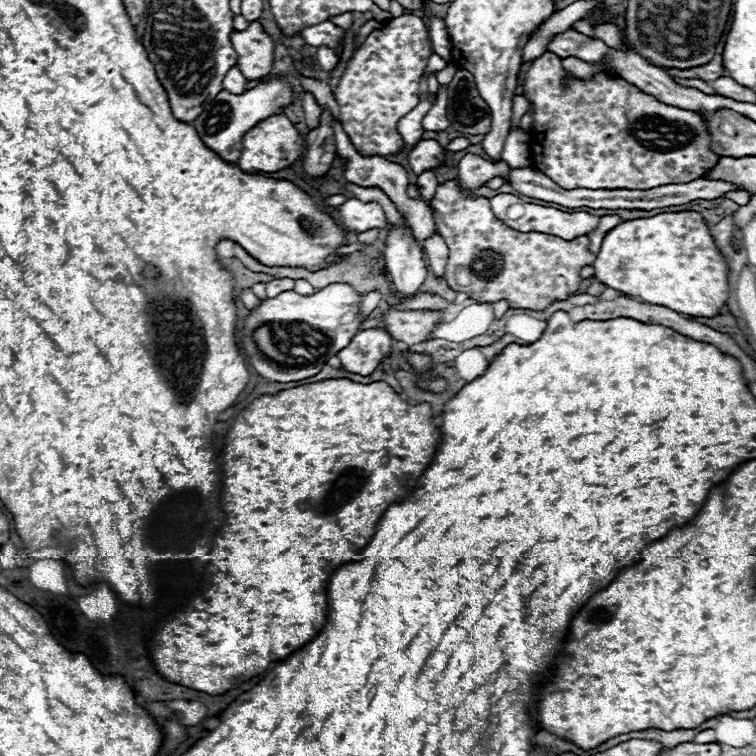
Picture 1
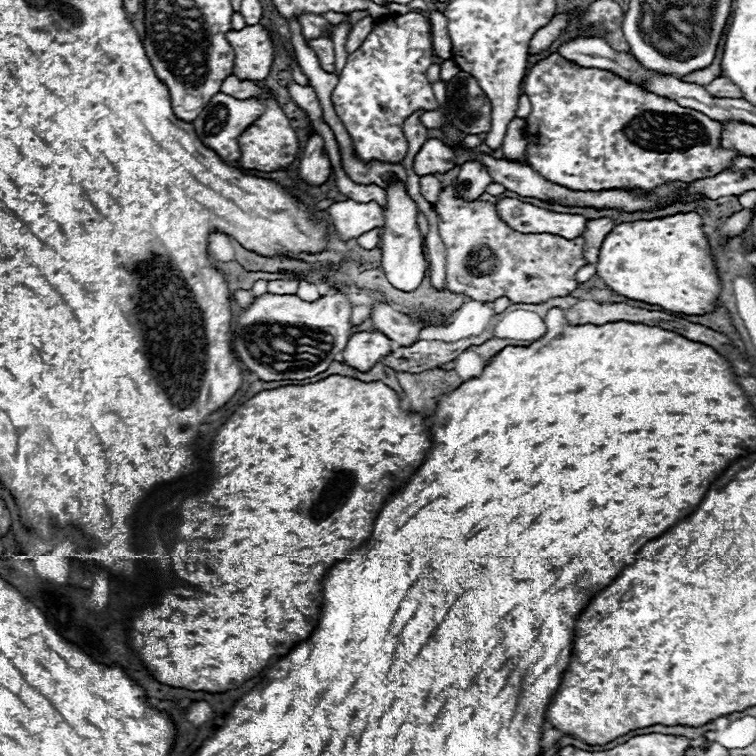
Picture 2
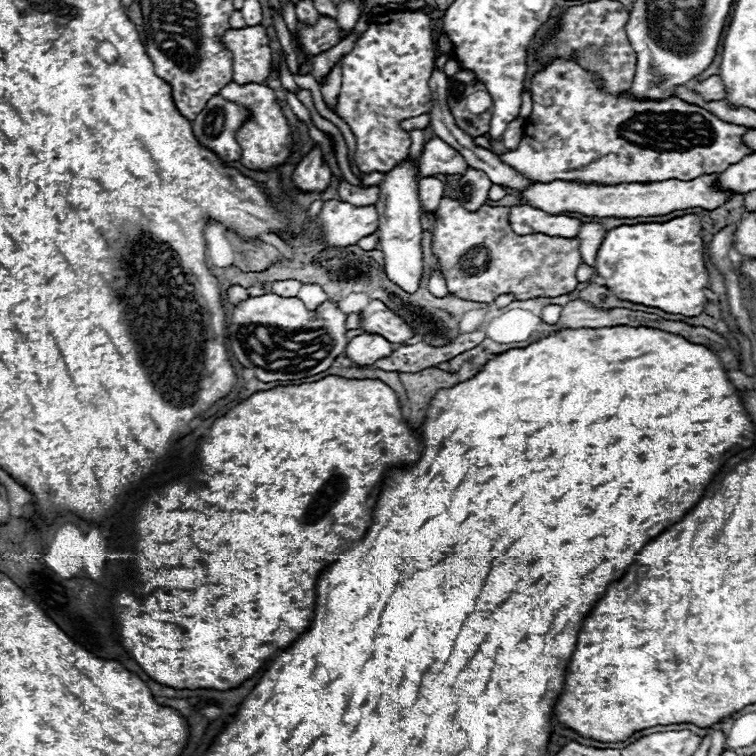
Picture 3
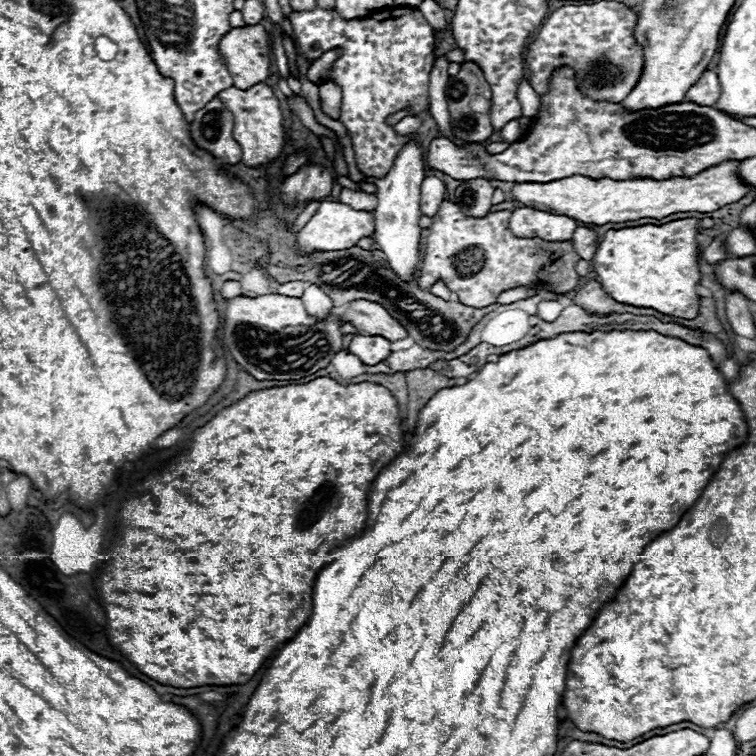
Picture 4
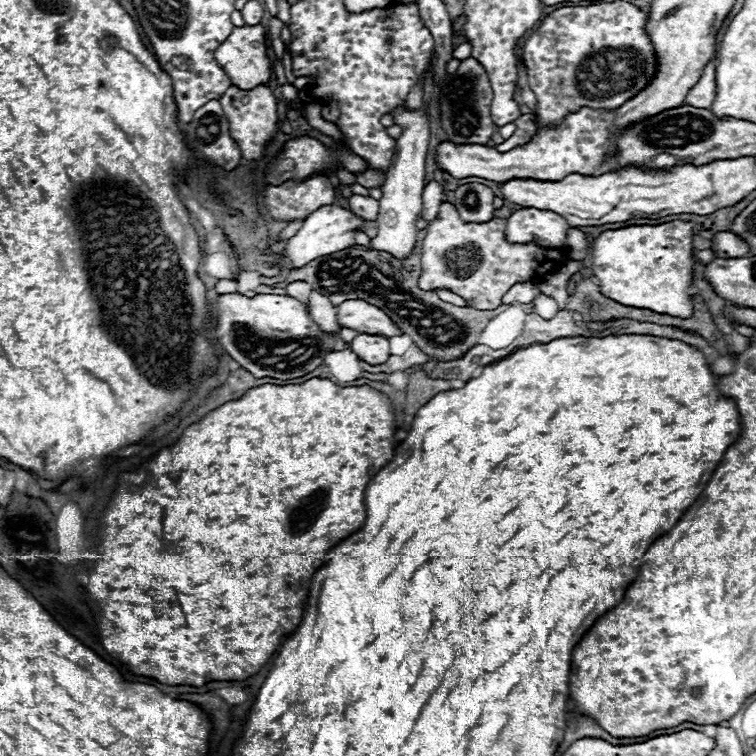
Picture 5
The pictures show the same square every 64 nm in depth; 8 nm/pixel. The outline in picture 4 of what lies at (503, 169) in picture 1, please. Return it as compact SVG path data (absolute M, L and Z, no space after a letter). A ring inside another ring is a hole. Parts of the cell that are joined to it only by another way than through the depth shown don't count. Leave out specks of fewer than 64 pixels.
M472 178L456 188L454 202L462 208L466 216L482 218L488 214L492 206L492 194L494 194L494 188L490 186L490 180Z

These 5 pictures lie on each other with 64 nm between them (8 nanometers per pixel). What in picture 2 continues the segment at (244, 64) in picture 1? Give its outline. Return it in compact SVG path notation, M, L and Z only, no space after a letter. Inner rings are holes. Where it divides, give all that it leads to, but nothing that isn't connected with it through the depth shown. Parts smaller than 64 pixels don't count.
M262 24L230 30L226 40L234 48L234 76L238 80L264 80L274 62L274 48L268 30Z

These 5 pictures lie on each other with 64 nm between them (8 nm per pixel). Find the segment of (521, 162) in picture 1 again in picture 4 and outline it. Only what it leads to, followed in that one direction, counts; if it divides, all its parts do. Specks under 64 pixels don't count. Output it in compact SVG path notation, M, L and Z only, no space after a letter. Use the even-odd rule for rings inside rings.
M512 120L510 124L506 124L502 130L500 130L504 142L516 142L522 138L522 130L520 130L520 124L516 120Z

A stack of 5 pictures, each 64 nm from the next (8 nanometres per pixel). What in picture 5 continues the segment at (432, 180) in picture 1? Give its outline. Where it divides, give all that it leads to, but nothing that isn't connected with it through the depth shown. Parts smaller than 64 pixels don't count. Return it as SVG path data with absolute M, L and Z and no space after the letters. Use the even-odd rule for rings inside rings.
M430 182L422 192L422 210L420 218L432 222L438 216L438 208L442 204L442 186L438 182Z

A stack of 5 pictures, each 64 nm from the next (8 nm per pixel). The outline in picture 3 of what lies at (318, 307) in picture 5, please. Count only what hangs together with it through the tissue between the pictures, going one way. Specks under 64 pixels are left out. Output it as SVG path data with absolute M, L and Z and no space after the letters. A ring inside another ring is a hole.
M304 284L304 286L300 288L300 292L298 292L298 298L300 298L310 310L318 308L320 304L324 304L324 302L328 300L326 292L324 292L318 284Z

